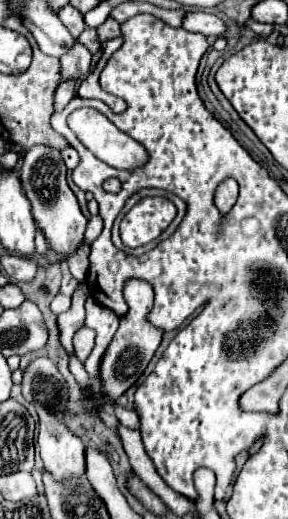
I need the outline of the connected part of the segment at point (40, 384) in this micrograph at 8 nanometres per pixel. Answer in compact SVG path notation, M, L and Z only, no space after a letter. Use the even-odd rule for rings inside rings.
M36 357L22 371L22 395L28 403L36 407L38 413L38 447L40 457L44 461L44 469L54 475L54 479L62 481L72 475L82 475L86 471L84 465L84 443L66 427L64 411L68 403L68 385L64 377L58 373L56 363L50 357Z

